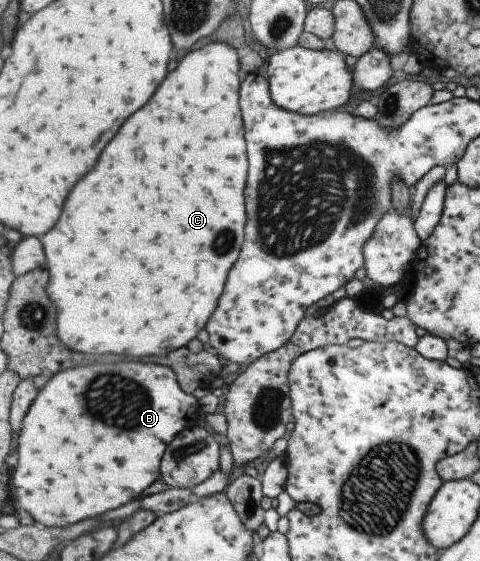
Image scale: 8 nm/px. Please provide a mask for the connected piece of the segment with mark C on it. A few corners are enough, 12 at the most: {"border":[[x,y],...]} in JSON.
{"border":[[186,54],[40,237],[59,336],[156,357],[238,261],[241,57]]}

